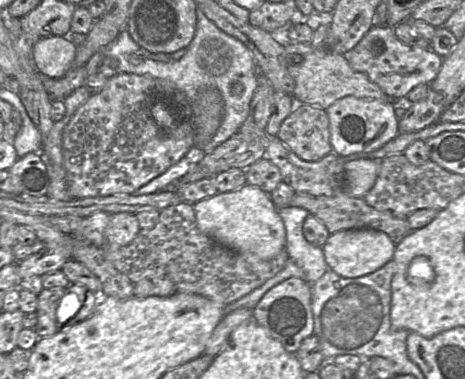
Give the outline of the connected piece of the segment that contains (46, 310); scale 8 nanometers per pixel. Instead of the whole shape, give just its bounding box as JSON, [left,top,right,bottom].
[34,288,72,339]

